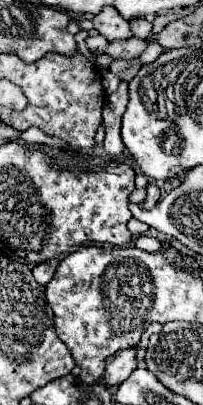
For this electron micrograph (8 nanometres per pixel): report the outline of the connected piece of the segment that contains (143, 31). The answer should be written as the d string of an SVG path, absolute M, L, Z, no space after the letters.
M131 19L131 31L139 39L149 39L151 37L151 23L149 19Z

